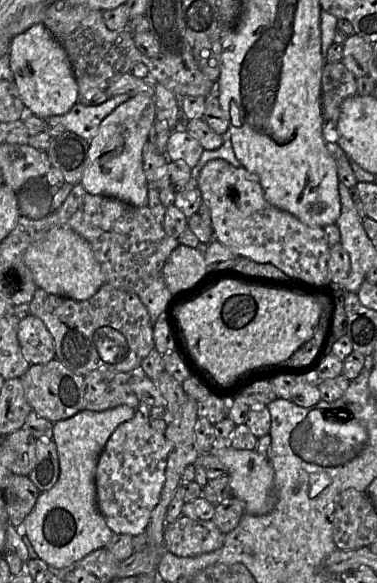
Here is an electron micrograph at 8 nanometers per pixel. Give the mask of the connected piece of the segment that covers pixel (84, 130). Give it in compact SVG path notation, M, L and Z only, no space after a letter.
M119 94L99 105L76 103L69 112L63 115L41 119L45 120L46 124L61 124L67 131L74 132L90 142L97 135L103 119L129 98L128 94Z

